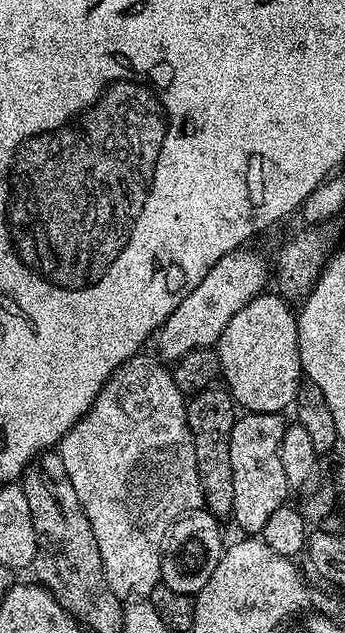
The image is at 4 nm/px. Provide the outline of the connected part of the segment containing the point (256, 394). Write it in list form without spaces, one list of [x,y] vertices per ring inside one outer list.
[[[262,292],[223,328],[215,347],[221,365],[220,377],[234,403],[251,414],[281,414],[297,401],[297,392],[303,385],[299,360],[297,314],[280,293]]]

